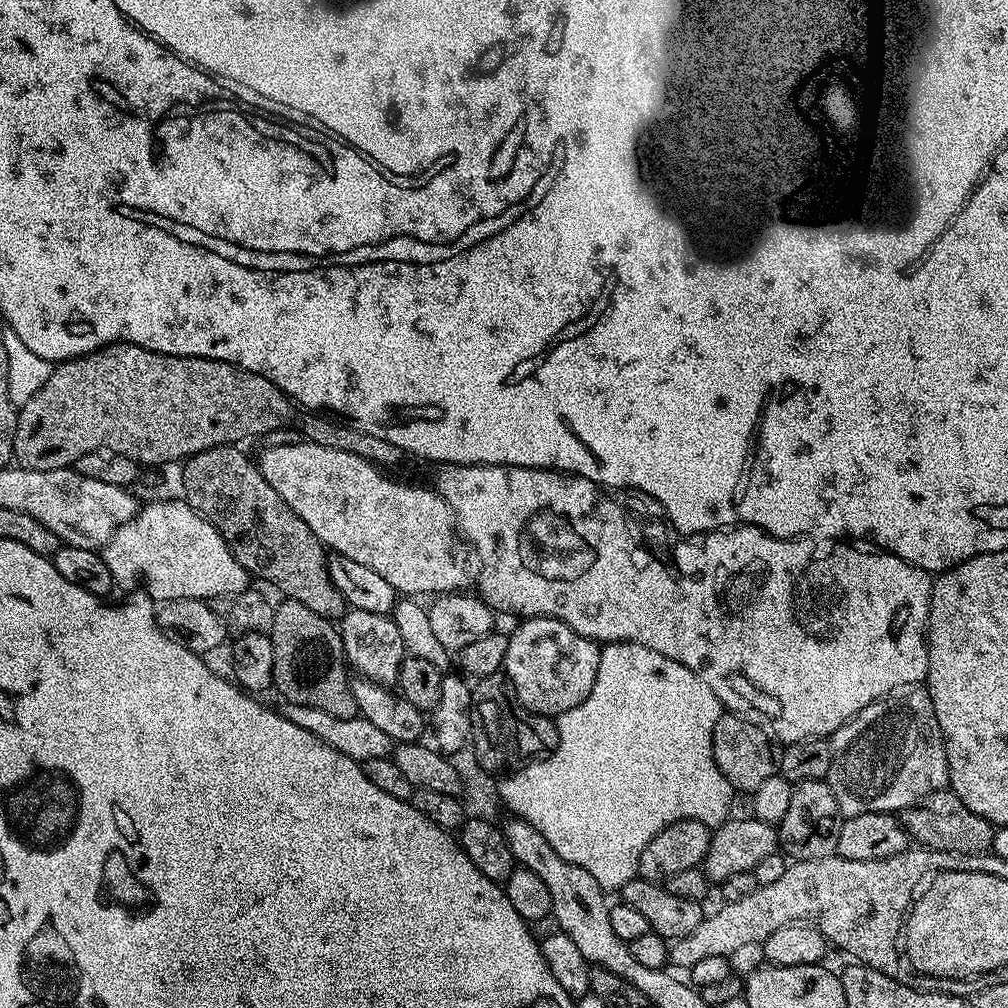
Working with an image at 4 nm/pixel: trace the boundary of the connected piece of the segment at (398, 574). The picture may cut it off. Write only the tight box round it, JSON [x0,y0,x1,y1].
[258,442,468,598]

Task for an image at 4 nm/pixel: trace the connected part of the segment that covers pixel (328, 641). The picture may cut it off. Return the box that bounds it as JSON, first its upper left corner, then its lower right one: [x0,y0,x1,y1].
[269,599,359,718]

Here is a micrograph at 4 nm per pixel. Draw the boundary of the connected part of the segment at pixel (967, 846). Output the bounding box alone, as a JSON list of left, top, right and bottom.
[899,790,996,856]

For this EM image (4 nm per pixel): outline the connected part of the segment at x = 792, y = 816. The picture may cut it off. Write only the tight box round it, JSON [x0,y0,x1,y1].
[778,779,841,861]

